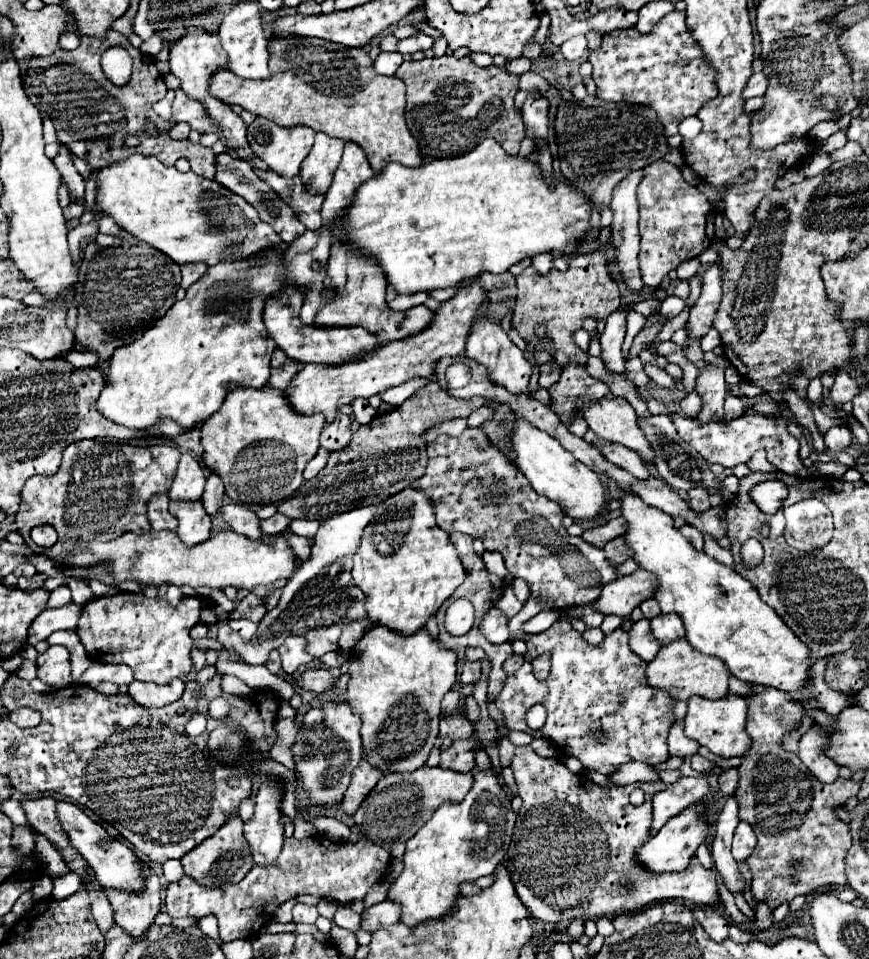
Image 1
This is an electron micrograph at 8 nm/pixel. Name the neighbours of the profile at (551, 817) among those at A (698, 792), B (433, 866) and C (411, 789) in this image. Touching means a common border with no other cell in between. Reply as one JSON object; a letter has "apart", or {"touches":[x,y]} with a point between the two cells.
{"A":{"touches":[651,809]},"B":{"touches":[511,835]},"C":"apart"}

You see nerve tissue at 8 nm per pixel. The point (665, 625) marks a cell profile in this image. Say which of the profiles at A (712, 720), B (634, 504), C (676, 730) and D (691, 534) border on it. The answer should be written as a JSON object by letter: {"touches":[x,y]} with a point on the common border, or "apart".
{"A":"apart","B":{"touches":[680,619]},"C":"apart","D":"apart"}

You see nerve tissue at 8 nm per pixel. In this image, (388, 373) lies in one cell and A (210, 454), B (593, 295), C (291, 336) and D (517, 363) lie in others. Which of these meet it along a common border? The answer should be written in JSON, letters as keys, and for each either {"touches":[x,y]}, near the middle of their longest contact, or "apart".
{"A":{"touches":[303,413]},"B":{"touches":[517,294]},"C":{"touches":[342,361]},"D":{"touches":[470,332]}}

